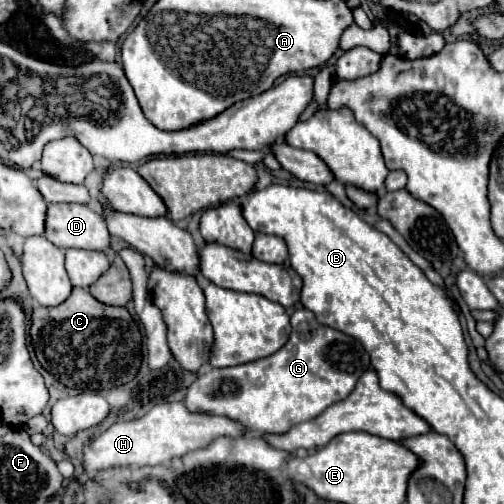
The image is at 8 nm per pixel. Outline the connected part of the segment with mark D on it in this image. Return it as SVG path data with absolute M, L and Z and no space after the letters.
M79 203L47 205L43 235L61 249L77 247L77 249L105 251L111 255L109 231L105 219L89 205Z

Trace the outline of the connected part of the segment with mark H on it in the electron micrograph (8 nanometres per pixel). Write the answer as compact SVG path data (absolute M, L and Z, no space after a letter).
M161 403L155 405L149 413L133 421L113 423L99 437L91 439L83 447L83 471L95 473L109 467L143 467L143 465L159 465L167 463L173 457L181 457L189 451L201 449L209 445L217 437L239 437L243 427L229 419L205 413L191 413L183 403Z

